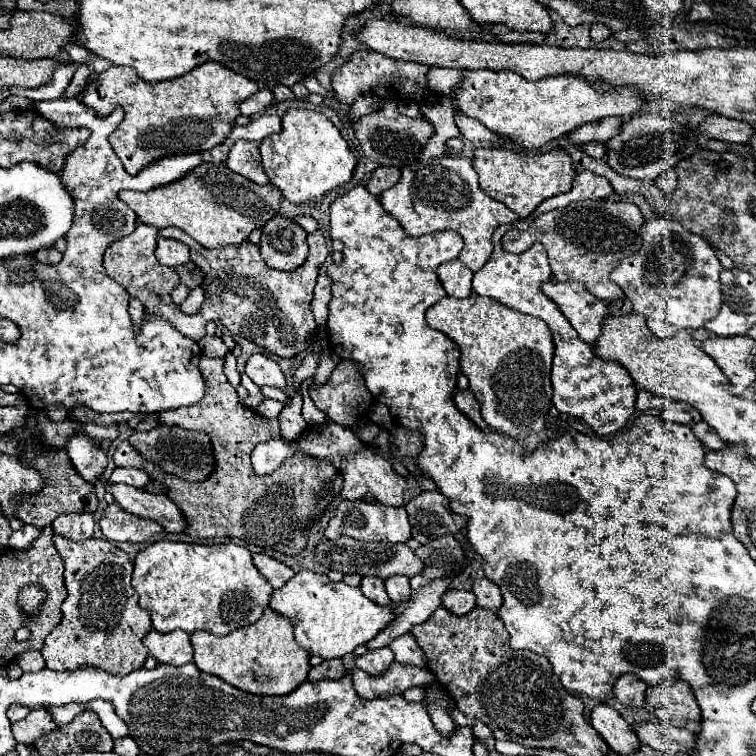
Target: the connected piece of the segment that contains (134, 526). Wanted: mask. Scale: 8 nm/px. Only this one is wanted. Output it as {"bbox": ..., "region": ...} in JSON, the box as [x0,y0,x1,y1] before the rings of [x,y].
{"bbox":[99,502,163,544],"region":[[[111,502],[103,510],[99,526],[107,540],[135,542],[135,544],[147,542],[149,538],[153,538],[153,534],[163,532],[163,526],[151,524],[151,520],[143,520],[143,518],[125,512],[117,502]]]}

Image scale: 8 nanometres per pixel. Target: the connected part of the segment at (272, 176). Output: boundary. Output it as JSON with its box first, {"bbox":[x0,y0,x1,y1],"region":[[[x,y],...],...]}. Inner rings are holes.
{"bbox":[261,108,355,204],"region":[[[291,108],[281,118],[281,130],[267,136],[261,146],[261,164],[267,170],[271,184],[275,184],[285,200],[293,204],[319,202],[325,192],[351,180],[355,156],[349,152],[347,142],[321,112]]]}

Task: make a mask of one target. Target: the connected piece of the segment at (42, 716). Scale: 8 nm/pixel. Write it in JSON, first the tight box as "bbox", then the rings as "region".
{"bbox":[13,708,57,746],"region":[[[37,708],[37,710],[31,710],[27,714],[27,718],[13,724],[13,736],[17,742],[31,746],[37,738],[45,736],[47,732],[51,732],[55,728],[57,728],[57,724],[51,718],[51,712],[45,708]]]}

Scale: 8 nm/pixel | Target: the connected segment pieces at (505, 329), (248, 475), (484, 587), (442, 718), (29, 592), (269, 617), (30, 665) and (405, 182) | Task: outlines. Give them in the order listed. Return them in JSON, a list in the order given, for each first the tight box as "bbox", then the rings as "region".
[{"bbox":[427,294,553,440],"region":[[[471,294],[467,298],[451,298],[445,296],[437,304],[427,310],[427,324],[443,334],[447,334],[461,350],[461,372],[469,378],[469,388],[475,394],[477,402],[481,404],[483,420],[495,428],[497,432],[519,440],[529,434],[537,434],[545,428],[545,416],[551,408],[551,360],[553,360],[553,338],[549,326],[539,320],[531,318],[523,312],[517,312],[495,298]]]},{"bbox":[113,356,337,556],"region":[[[203,356],[199,362],[199,370],[203,372],[207,382],[205,398],[193,406],[157,414],[159,424],[175,424],[187,430],[209,434],[215,458],[215,472],[211,472],[211,476],[207,476],[203,482],[179,480],[179,476],[167,474],[163,468],[155,466],[155,462],[145,460],[128,441],[117,446],[113,454],[114,463],[116,467],[141,468],[149,474],[151,480],[165,484],[167,498],[171,498],[185,516],[185,534],[199,538],[235,536],[255,546],[267,546],[277,552],[297,556],[305,550],[307,534],[317,516],[323,516],[327,510],[331,512],[331,508],[335,506],[335,496],[329,492],[329,482],[333,482],[337,470],[325,460],[295,454],[287,458],[279,466],[279,470],[275,470],[275,474],[263,478],[257,476],[251,468],[249,454],[257,442],[281,436],[279,422],[259,416],[255,410],[243,406],[237,400],[237,392],[227,382],[223,364],[223,358]]]},{"bbox":[473,578,503,612],"region":[[[481,578],[473,584],[473,594],[477,596],[477,606],[481,608],[487,608],[491,612],[499,610],[503,598],[501,598],[501,592],[499,592],[499,586],[495,582],[491,582],[489,578]]]},{"bbox":[429,704,455,734],"region":[[[429,704],[429,714],[431,714],[431,720],[435,724],[435,728],[441,732],[441,734],[449,734],[453,732],[455,728],[455,722],[449,718],[447,714],[447,704]]]},{"bbox":[19,586,43,614],"region":[[[29,586],[27,590],[23,588],[21,594],[19,594],[19,604],[23,606],[25,612],[31,612],[31,614],[35,614],[35,610],[39,608],[41,600],[43,600],[43,592],[37,590],[37,588],[33,588],[33,586]]]},{"bbox":[191,608,311,696],"region":[[[267,608],[255,624],[239,628],[227,636],[217,636],[211,632],[193,632],[191,644],[195,648],[193,662],[199,670],[215,674],[231,686],[251,694],[285,696],[307,680],[307,672],[311,668],[309,652],[295,642],[293,622],[273,612],[271,608]]]},{"bbox":[17,651,46,672],"region":[[[27,651],[17,661],[23,672],[37,672],[46,667],[40,651]]]},{"bbox":[379,156,519,272],"region":[[[439,156],[427,164],[411,164],[403,170],[399,182],[379,196],[379,204],[395,220],[401,222],[409,236],[423,236],[437,230],[455,230],[463,236],[465,246],[459,260],[473,272],[481,270],[491,258],[491,234],[501,224],[515,224],[519,216],[501,202],[489,198],[477,184],[477,174],[471,158],[465,156]]]}]

